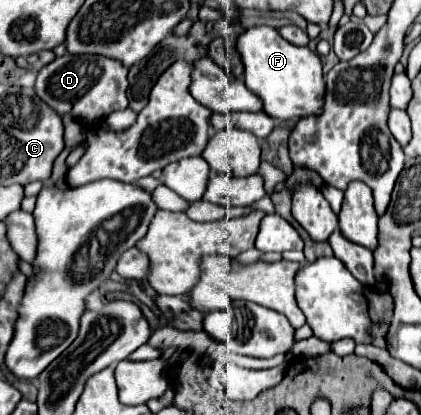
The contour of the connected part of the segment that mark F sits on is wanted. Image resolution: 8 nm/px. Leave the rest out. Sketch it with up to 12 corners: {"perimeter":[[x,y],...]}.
{"perimeter":[[269,25],[235,43],[245,85],[281,121],[319,113],[317,53]]}

